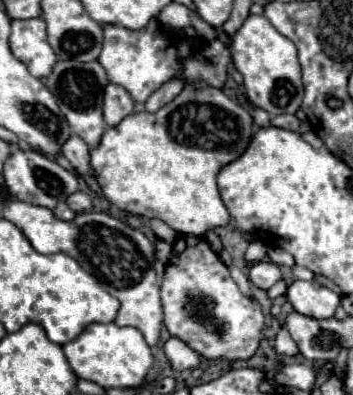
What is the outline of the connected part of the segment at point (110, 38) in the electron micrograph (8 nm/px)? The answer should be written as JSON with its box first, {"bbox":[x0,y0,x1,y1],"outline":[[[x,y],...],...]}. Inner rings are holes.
{"bbox":[98,19,184,103],"outline":[[[156,19],[140,31],[130,31],[118,25],[104,25],[104,47],[98,61],[106,69],[108,81],[122,85],[138,103],[144,103],[152,91],[156,91],[184,67],[178,57],[174,63],[174,43],[158,33]]]}

